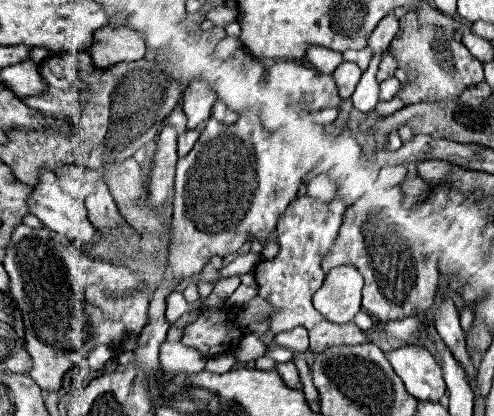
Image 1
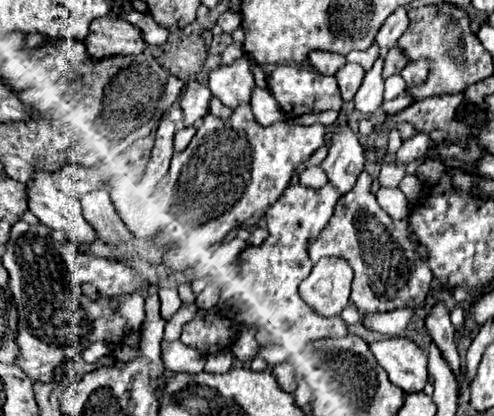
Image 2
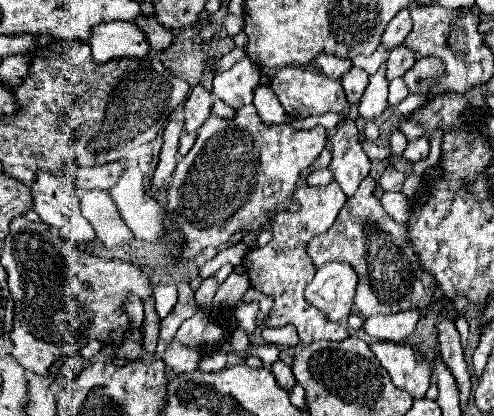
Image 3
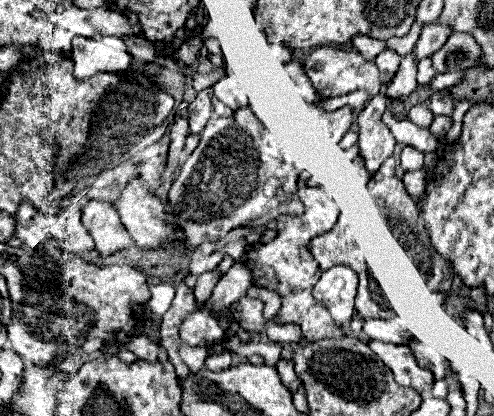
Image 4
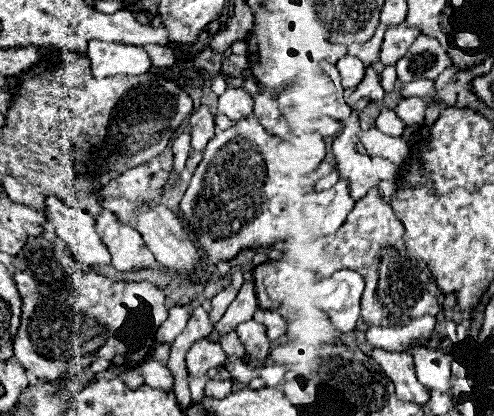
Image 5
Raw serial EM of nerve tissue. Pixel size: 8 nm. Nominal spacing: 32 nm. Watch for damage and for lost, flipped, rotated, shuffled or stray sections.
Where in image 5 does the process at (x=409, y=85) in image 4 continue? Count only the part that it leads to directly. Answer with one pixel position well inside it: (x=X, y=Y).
(x=370, y=88)

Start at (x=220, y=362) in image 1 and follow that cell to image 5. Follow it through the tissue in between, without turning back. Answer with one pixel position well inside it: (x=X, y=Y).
(x=215, y=389)

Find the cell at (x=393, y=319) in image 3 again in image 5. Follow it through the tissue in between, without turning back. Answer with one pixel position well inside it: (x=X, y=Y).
(x=415, y=334)

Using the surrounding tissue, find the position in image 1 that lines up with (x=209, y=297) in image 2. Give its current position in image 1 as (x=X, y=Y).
(x=216, y=301)

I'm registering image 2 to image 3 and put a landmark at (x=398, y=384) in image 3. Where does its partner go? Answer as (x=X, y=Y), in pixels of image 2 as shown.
(x=395, y=380)

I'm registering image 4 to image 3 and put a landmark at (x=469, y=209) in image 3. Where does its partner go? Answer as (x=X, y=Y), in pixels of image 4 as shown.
(x=487, y=187)

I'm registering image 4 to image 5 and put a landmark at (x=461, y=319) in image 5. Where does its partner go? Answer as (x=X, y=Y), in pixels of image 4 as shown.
(x=488, y=314)

